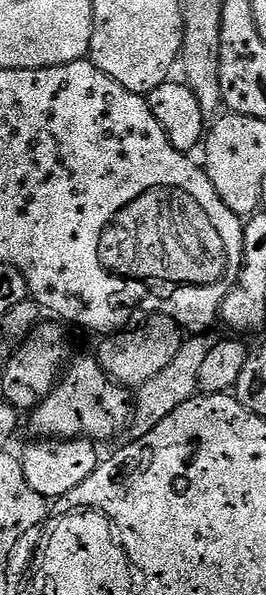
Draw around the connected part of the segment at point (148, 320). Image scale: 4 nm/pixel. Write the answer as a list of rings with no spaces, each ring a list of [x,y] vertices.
[[[148,315],[143,320],[141,325],[133,324],[123,331],[105,336],[108,338],[100,345],[100,354],[98,354],[100,365],[113,381],[125,387],[145,385],[160,371],[166,371],[166,367],[174,363],[174,357],[178,355],[182,344],[181,326],[168,317]]]

